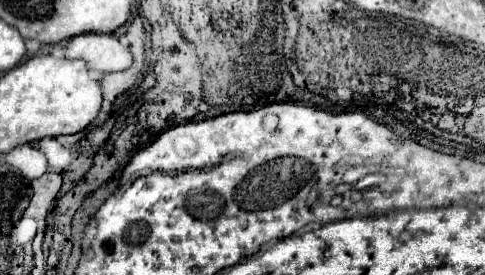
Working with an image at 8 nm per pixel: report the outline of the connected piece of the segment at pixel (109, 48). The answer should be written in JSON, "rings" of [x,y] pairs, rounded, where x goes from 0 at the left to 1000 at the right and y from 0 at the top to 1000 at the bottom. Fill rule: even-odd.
{"rings":[[[231,124],[148,131],[132,167],[136,211],[165,211],[186,255],[247,262],[272,233],[272,196]]]}

